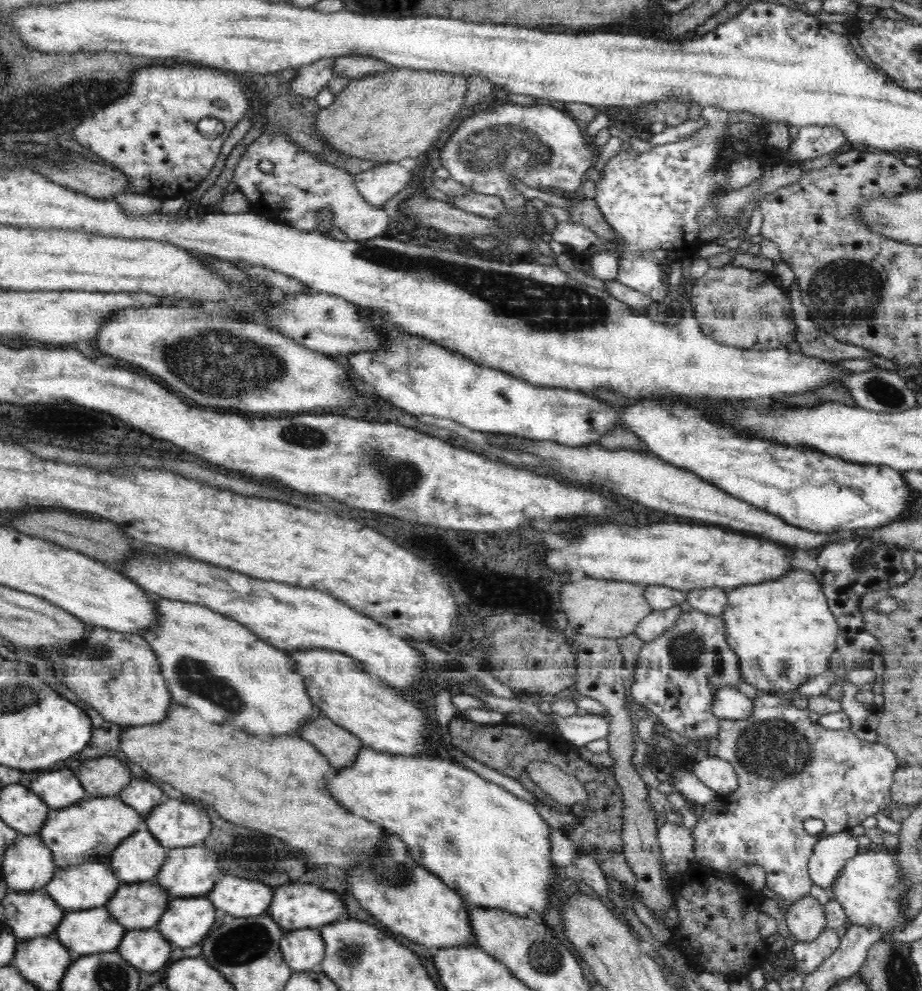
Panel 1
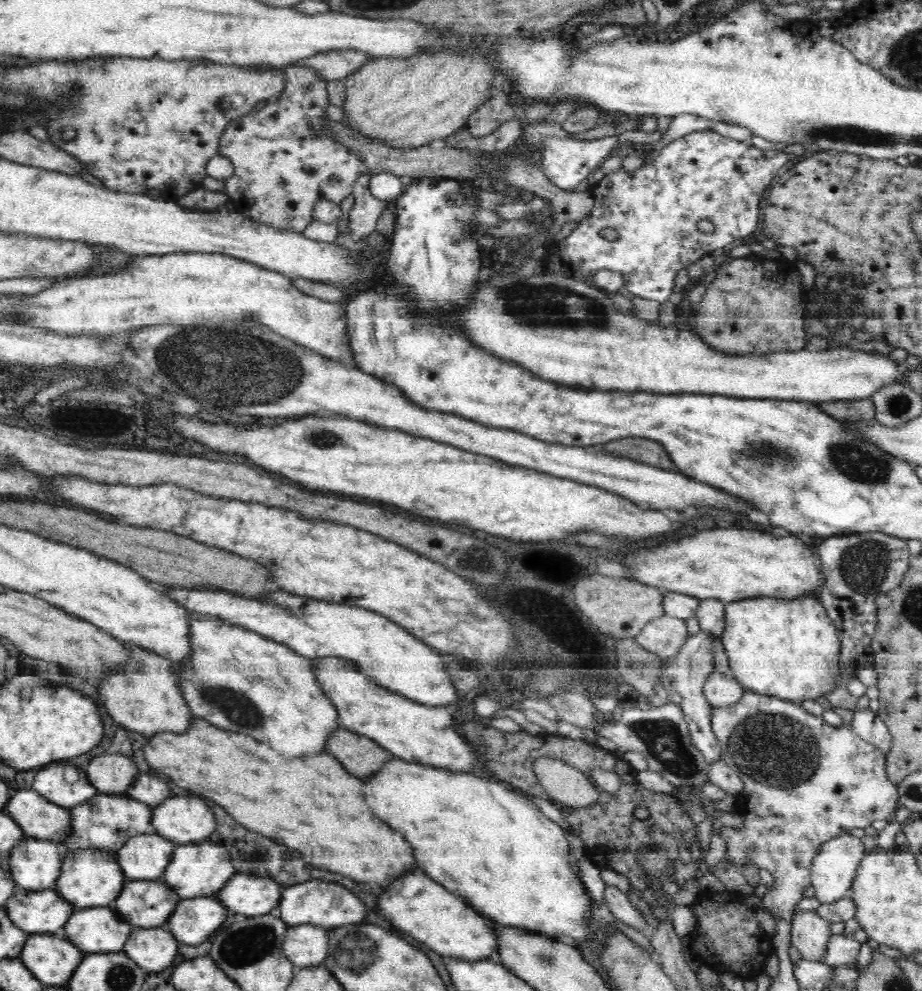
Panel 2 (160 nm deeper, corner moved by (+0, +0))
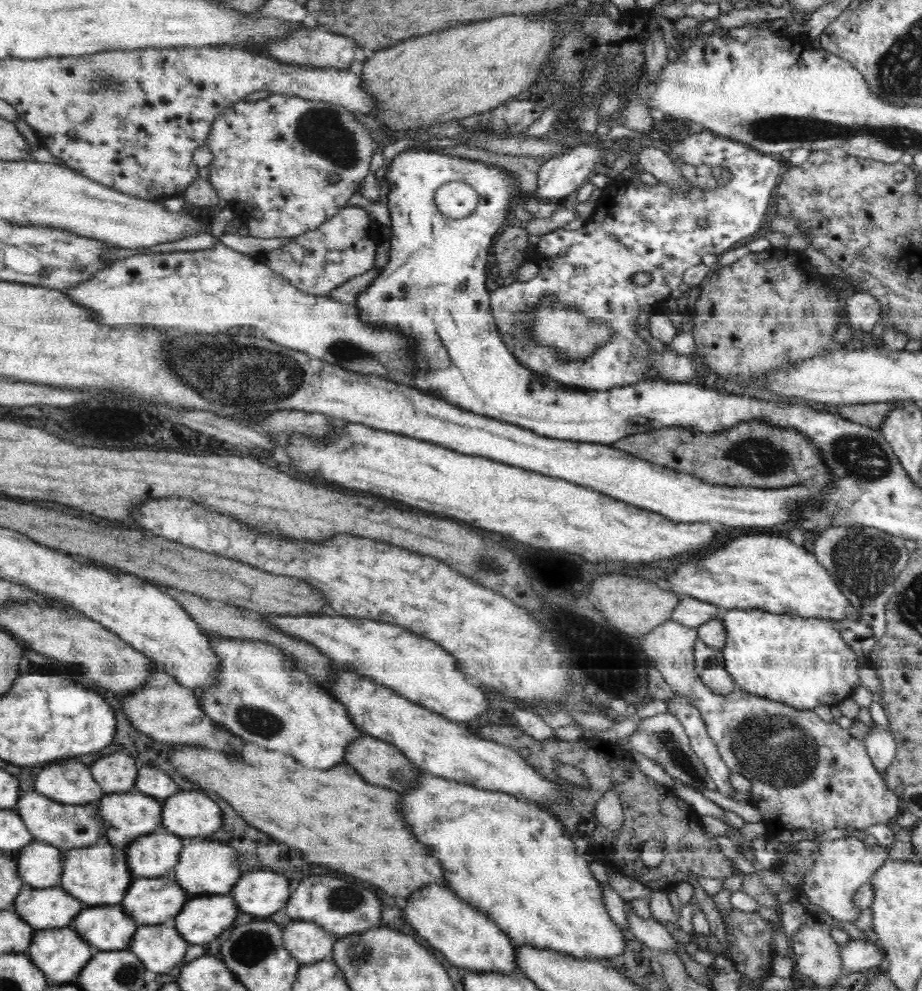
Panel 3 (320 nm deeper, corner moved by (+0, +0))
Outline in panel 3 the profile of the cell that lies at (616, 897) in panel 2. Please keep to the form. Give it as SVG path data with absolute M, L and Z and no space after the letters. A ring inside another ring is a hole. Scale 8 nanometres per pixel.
M628 901L624 902L624 909L628 913L628 928L636 938L639 938L646 946L657 952L678 952L680 943L674 939L671 926L664 926L656 922L652 917L643 919L631 911Z

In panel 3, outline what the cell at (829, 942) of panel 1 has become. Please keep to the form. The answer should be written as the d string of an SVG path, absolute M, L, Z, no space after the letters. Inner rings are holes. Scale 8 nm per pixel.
M851 939L839 946L842 968L846 972L880 969L885 963L886 954L880 951L879 943L869 943Z

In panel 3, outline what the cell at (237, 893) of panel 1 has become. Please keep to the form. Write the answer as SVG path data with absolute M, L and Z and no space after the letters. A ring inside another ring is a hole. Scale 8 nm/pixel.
M250 872L233 885L230 894L236 906L248 914L274 914L288 902L288 880L274 872Z

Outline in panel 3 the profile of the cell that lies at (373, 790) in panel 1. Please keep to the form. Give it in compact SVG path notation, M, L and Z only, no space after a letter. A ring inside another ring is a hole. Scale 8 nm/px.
M423 771L417 773L416 780L404 792L408 792L408 794L402 796L406 822L410 824L412 832L416 834L416 840L422 842L422 844L428 844L430 846L428 850L432 850L432 856L436 856L438 862L442 862L440 868L444 869L444 880L448 883L448 888L451 888L456 895L464 899L466 903L472 905L476 910L494 920L500 930L510 937L514 946L530 944L534 948L552 949L580 959L591 958L602 961L608 961L624 952L624 935L622 935L620 926L612 920L606 905L604 905L600 882L592 875L586 860L576 853L576 847L574 847L572 839L564 833L565 826L555 816L552 816L548 810L542 808L539 804L520 799L506 792L476 788L475 785L462 784L459 781L448 780Z

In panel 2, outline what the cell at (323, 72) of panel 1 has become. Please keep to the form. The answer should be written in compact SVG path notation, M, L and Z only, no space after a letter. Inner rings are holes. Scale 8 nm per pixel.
M298 64L286 67L284 75L286 85L277 101L268 102L262 109L254 109L243 118L228 123L220 137L219 155L233 164L230 178L223 180L223 193L228 195L234 210L242 216L287 232L302 232L315 221L314 210L318 202L328 200L340 203L348 196L353 196L356 180L364 169L358 155L348 151L336 139L326 136L326 131L322 129L324 120L328 119L326 108L331 103L327 81L314 68ZM333 176L337 176L339 181L330 181Z

